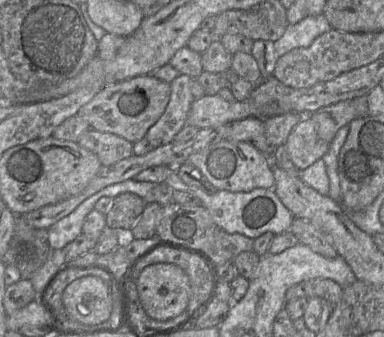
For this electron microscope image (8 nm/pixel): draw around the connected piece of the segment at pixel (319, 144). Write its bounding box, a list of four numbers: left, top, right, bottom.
[285,116,330,170]

